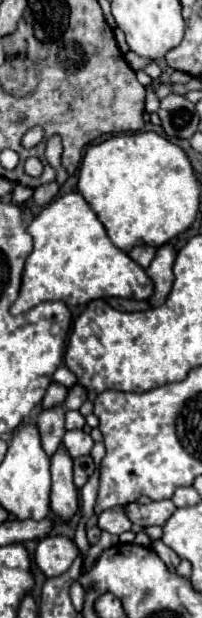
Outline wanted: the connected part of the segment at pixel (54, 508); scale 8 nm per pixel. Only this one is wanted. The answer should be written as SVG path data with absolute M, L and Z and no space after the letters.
M59 446L59 450L51 458L51 512L59 520L71 520L79 508L79 496L77 488L73 484L73 460L69 454L65 454L65 448Z

